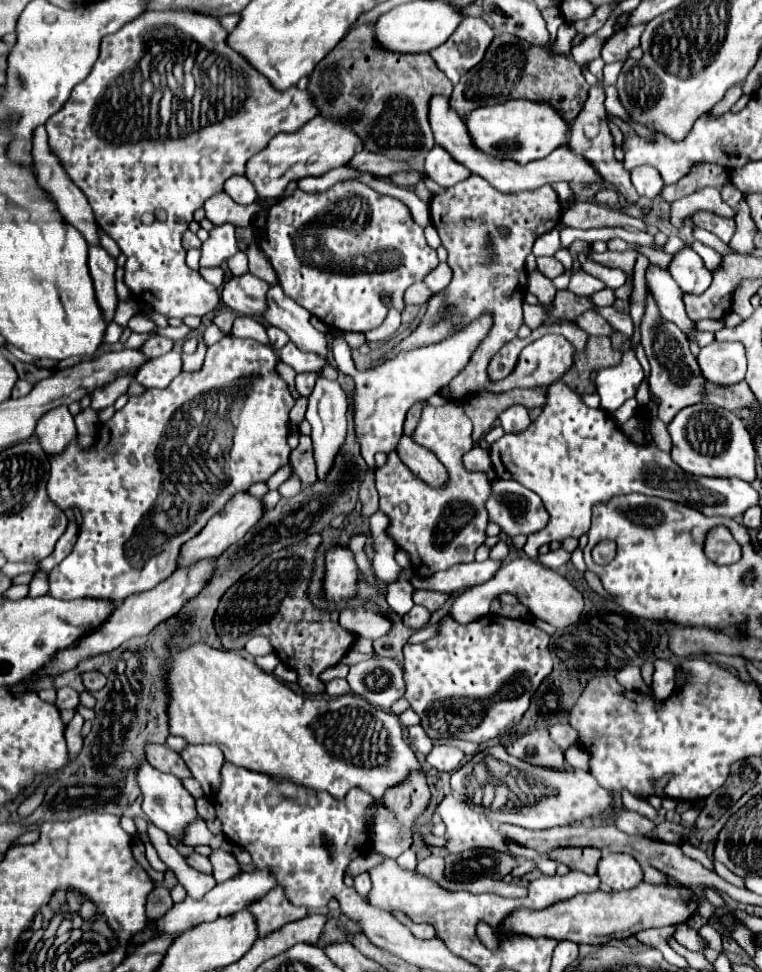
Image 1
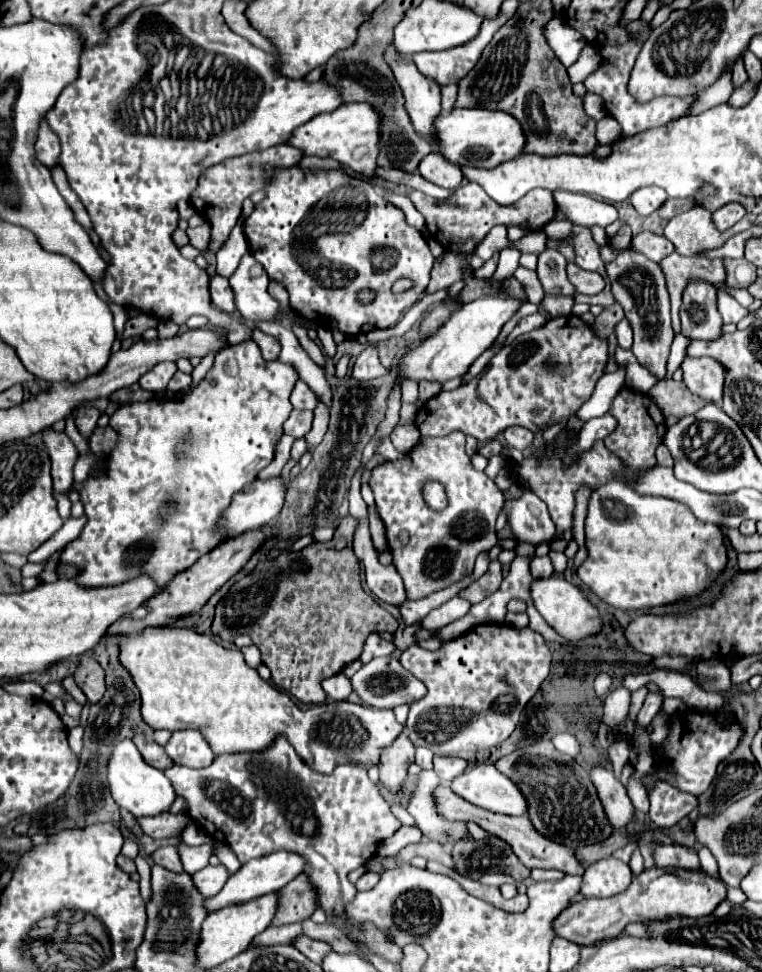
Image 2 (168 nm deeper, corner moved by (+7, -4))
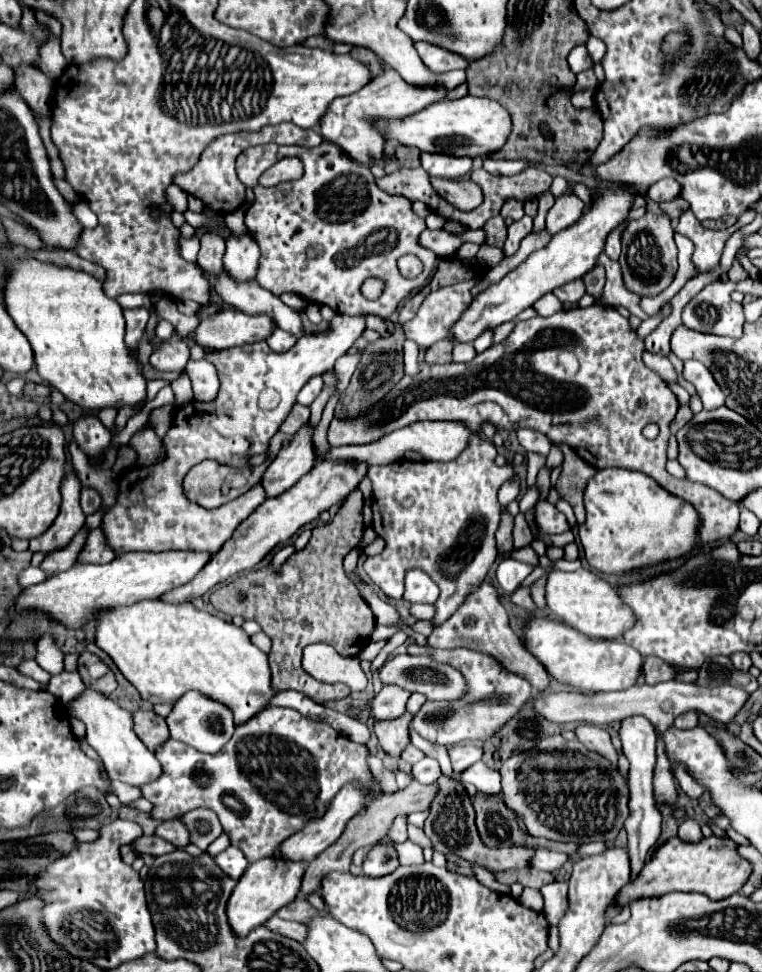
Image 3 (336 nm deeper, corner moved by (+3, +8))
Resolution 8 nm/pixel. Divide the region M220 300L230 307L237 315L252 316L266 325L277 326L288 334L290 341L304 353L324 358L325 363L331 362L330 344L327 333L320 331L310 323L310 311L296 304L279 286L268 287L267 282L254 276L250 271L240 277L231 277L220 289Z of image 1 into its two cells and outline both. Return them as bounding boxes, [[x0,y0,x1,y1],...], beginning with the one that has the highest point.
[[220,271,267,321],[262,286,331,363]]

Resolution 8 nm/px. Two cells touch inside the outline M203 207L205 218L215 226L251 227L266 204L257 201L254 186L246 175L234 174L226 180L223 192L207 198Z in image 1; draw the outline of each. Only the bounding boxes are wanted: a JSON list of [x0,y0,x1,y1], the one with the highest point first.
[[223,175,257,205],[203,191,266,227]]

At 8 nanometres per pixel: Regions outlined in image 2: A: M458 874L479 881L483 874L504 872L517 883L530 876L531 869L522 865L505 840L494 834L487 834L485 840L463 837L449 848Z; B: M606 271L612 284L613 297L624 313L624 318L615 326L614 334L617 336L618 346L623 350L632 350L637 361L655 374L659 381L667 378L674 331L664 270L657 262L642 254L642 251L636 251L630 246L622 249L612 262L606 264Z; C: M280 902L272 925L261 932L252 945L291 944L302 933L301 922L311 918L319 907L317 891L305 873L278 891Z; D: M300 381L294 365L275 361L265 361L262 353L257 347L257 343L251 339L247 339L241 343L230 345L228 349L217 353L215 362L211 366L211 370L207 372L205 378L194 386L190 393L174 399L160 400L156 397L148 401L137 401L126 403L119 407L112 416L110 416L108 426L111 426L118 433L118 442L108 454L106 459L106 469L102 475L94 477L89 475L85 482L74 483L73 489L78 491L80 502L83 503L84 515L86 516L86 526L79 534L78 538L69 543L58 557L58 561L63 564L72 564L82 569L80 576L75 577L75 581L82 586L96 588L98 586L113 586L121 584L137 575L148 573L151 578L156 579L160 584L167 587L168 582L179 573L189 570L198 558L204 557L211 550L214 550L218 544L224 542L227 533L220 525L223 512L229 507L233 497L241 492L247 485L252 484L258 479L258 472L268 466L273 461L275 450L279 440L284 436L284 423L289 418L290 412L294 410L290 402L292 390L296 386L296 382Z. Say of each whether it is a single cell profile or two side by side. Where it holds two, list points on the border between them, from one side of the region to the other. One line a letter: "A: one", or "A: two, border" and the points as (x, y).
A: one
B: two, border (624, 316), (633, 332), (632, 349)
C: two, border (299, 923), (285, 924), (271, 925)
D: one

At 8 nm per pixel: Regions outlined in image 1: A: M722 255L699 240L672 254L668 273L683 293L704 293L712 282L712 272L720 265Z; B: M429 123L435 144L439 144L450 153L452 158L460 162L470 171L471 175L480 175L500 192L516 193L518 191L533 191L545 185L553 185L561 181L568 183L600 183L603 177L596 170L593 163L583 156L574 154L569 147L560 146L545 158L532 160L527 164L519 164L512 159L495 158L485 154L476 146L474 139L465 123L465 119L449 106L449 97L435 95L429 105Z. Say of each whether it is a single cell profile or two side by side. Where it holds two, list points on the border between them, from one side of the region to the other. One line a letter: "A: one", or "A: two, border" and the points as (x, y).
A: two, border (690, 246), (703, 262), (703, 265), (710, 270)
B: one

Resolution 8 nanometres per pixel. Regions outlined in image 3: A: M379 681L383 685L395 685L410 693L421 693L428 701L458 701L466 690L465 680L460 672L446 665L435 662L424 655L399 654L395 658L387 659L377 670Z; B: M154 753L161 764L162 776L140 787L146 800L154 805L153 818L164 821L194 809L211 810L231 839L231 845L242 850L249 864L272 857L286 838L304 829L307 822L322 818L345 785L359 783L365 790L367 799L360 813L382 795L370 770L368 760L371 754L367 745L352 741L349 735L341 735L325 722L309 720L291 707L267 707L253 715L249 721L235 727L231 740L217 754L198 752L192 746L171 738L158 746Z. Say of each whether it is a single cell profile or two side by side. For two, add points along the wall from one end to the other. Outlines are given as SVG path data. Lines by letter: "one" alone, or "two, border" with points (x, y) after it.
A: one
B: one

